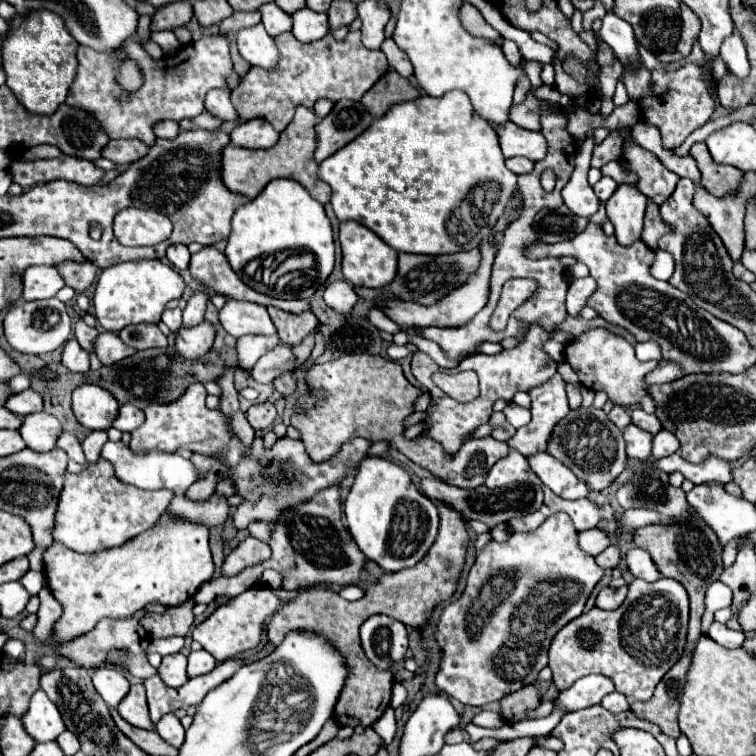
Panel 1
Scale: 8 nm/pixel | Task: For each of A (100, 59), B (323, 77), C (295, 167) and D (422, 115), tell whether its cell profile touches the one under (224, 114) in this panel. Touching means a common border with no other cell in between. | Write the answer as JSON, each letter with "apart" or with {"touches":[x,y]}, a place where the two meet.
{"A":{"touches":[210,90]},"B":{"touches":[234,106]},"C":"apart","D":"apart"}

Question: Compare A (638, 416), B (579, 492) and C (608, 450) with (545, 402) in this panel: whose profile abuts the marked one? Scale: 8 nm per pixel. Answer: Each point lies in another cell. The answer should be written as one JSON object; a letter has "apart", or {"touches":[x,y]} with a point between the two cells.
{"A":"apart","B":{"touches":[536,452]},"C":{"touches":[554,427]}}

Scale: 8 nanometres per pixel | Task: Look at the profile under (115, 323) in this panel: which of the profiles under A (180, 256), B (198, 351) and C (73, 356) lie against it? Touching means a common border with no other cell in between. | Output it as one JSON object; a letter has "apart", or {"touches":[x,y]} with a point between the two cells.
{"A":{"touches":[170,264]},"B":"apart","C":"apart"}

